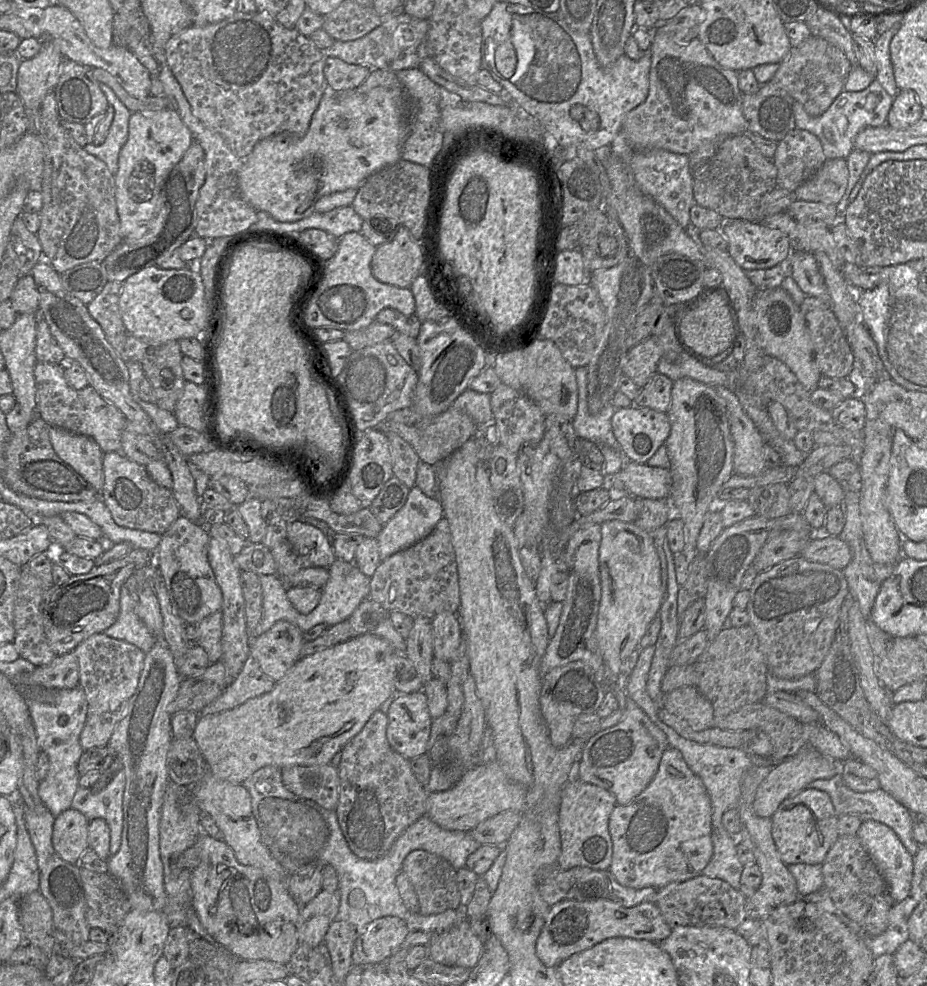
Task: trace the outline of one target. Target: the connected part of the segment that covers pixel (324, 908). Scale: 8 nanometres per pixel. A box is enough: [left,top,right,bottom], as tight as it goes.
[297,890,340,947]

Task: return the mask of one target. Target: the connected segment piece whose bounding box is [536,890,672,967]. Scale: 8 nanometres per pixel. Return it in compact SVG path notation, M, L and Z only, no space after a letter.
M602 890L582 892L586 897L566 899L550 907L545 924L536 942L536 954L545 966L557 967L568 957L589 949L608 938L627 937L659 943L671 934L672 928L665 921L656 903L642 902L633 907L624 907L608 898L590 898L598 891Z

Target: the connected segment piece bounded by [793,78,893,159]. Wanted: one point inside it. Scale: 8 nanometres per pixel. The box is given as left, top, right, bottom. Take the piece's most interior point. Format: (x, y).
(836, 128)

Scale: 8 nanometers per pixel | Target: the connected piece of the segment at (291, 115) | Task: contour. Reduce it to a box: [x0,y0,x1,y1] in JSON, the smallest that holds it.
[164,11,328,159]

